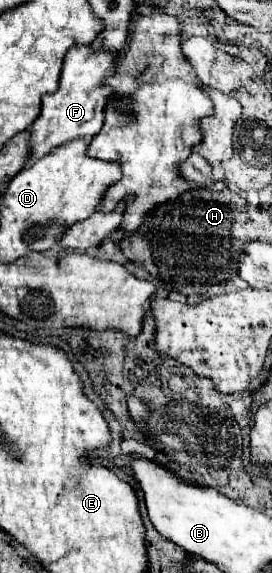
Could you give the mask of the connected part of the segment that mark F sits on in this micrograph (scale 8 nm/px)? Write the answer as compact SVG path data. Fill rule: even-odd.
M75 45L69 49L57 93L43 95L41 115L31 125L31 161L37 161L43 153L49 153L57 145L75 137L93 137L105 119L105 105L113 97L113 87L105 85L105 79L117 73L117 65L123 51L111 53L109 49L93 49L91 45Z

